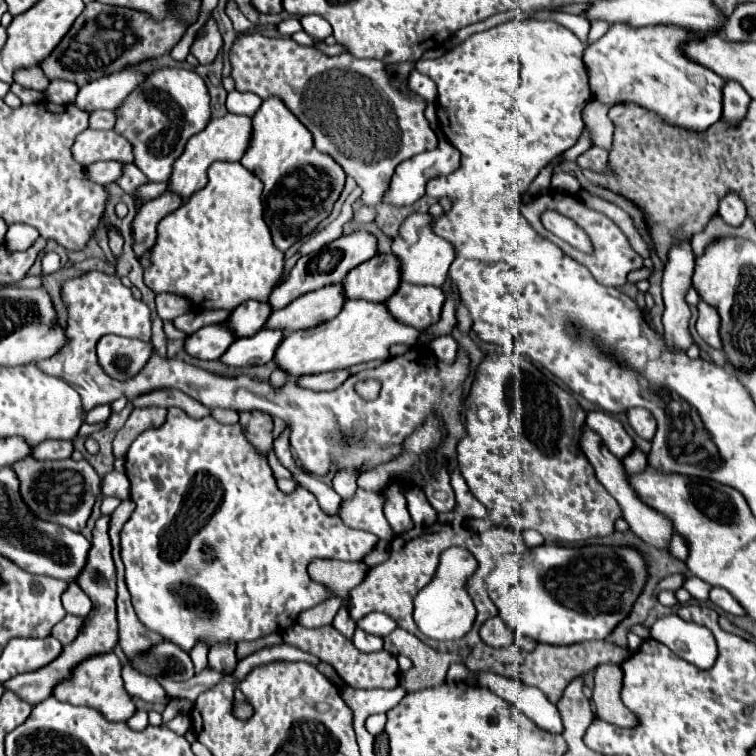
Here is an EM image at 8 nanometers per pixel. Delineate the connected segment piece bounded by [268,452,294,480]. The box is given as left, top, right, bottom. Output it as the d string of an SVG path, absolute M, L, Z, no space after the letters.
M270 452L270 456L268 456L268 464L270 464L270 468L272 468L272 472L274 472L276 478L290 478L290 480L294 480L294 476L290 472L286 472L286 468L276 460L274 452Z

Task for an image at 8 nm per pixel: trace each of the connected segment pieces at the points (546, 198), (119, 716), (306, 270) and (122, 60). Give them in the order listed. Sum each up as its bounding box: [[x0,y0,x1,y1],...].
[[520,190,642,286],[52,652,136,722],[268,232,376,310],[40,2,184,86]]

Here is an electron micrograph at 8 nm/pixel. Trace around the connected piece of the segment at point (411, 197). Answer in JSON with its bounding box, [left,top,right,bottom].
[384,104,460,206]

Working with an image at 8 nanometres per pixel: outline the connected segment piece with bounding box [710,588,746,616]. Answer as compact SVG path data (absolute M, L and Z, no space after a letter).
M712 588L712 590L710 590L710 600L712 600L716 606L720 606L724 612L728 612L728 614L746 616L744 608L742 608L742 606L736 602L736 598L734 598L728 590L724 590L724 588Z

